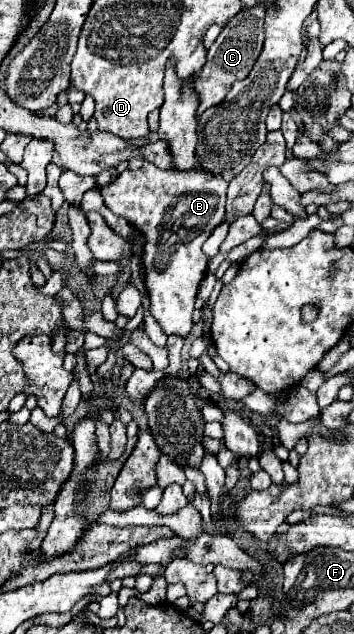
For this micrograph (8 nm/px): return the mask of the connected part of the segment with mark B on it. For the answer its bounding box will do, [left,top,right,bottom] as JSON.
[101,163,227,337]

